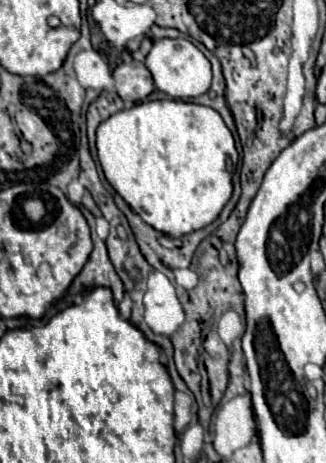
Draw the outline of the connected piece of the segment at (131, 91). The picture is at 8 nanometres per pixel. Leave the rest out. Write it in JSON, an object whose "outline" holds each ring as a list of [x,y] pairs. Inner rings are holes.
{"outline":[[[140,61],[120,63],[114,69],[114,83],[116,83],[116,93],[126,103],[138,103],[154,91],[152,75]]]}

